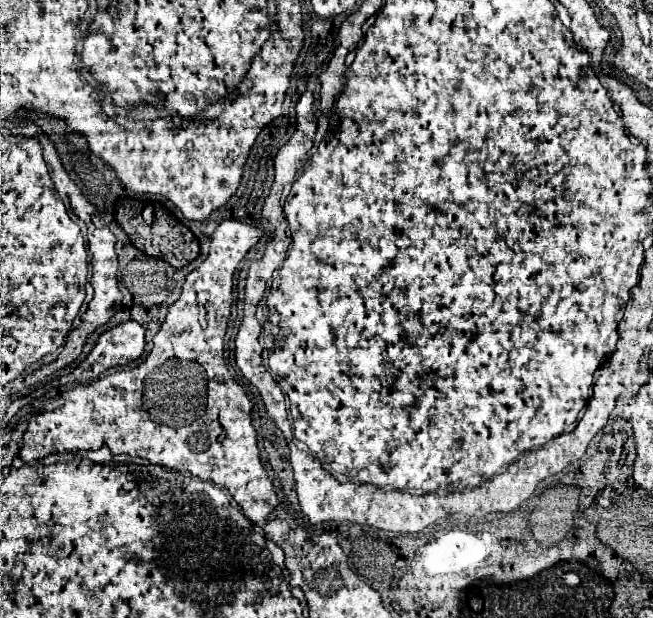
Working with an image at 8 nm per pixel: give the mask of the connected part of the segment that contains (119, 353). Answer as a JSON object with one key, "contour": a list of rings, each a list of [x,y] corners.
{"contour":[[[128,320],[100,334],[96,346],[84,362],[74,370],[78,382],[90,382],[110,368],[118,368],[138,360],[144,352],[144,328]]]}

